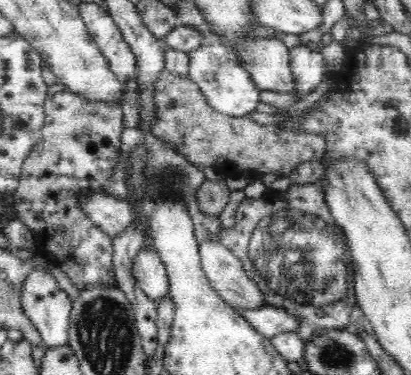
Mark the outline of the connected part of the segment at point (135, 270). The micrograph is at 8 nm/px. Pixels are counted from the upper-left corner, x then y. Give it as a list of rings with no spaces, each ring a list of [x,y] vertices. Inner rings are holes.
[[[142,247],[132,261],[132,274],[138,287],[150,298],[158,301],[169,290],[166,266],[160,256],[150,247]]]

